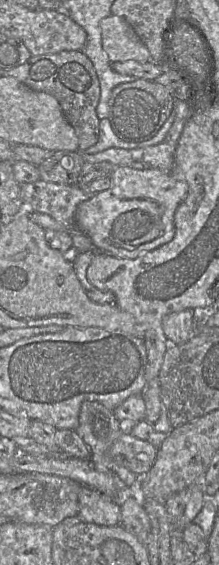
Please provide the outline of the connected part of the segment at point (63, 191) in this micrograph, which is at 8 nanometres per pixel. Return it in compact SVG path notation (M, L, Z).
M39 179L20 185L20 190L25 212L47 214L70 233L73 253L84 253L93 249L91 239L75 223L78 205L91 197L84 187Z

